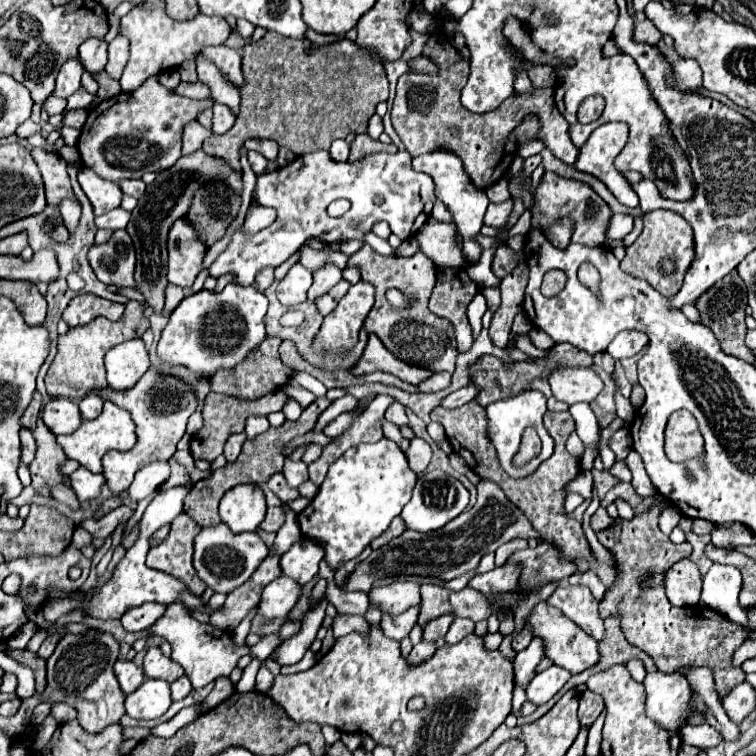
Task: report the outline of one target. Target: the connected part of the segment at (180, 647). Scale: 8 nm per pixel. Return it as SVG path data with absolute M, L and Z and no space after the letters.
M181 604L167 608L163 618L150 627L150 632L171 644L171 660L183 666L185 676L191 680L193 688L203 688L209 682L215 682L219 676L229 676L239 658L249 654L249 646L237 646L229 632L223 632L211 624L197 622Z

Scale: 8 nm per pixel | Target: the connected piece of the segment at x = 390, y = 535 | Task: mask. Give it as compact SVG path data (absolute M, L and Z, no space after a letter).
M397 516L393 522L391 522L391 526L379 536L379 538L375 538L373 542L371 542L371 548L373 550L377 550L377 548L381 548L381 546L385 546L387 542L391 542L393 538L397 538L397 536L401 536L403 532L405 532L405 522L403 522L403 518L401 516Z

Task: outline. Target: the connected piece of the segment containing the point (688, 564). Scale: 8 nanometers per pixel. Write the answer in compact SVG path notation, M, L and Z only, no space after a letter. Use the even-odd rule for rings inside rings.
M689 558L673 564L665 576L667 598L677 608L695 606L699 602L699 594L701 594L699 588L701 588L701 574Z

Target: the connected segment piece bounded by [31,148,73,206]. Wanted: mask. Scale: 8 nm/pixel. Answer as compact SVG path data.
M33 148L31 154L39 166L49 206L59 206L63 198L73 196L71 182L67 176L67 162L59 154L47 154L41 148Z

